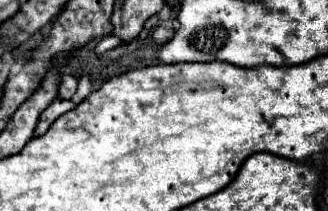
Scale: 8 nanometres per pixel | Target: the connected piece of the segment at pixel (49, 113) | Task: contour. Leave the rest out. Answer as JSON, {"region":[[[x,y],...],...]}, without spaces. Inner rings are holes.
{"region":[[[56,98],[56,100],[54,100],[54,102],[40,114],[40,120],[38,120],[38,126],[36,126],[36,130],[34,130],[34,136],[42,136],[42,134],[46,134],[48,128],[52,126],[52,122],[54,122],[56,118],[60,118],[64,112],[70,112],[72,108],[74,108],[74,102]]]}

